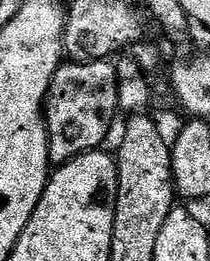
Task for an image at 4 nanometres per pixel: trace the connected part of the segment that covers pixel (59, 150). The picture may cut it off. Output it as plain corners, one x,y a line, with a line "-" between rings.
67,61
57,69
51,88
47,91
45,104
47,149
52,164
62,165
77,155
104,146
103,142
111,131
111,122
119,111
118,84
117,67
111,61

